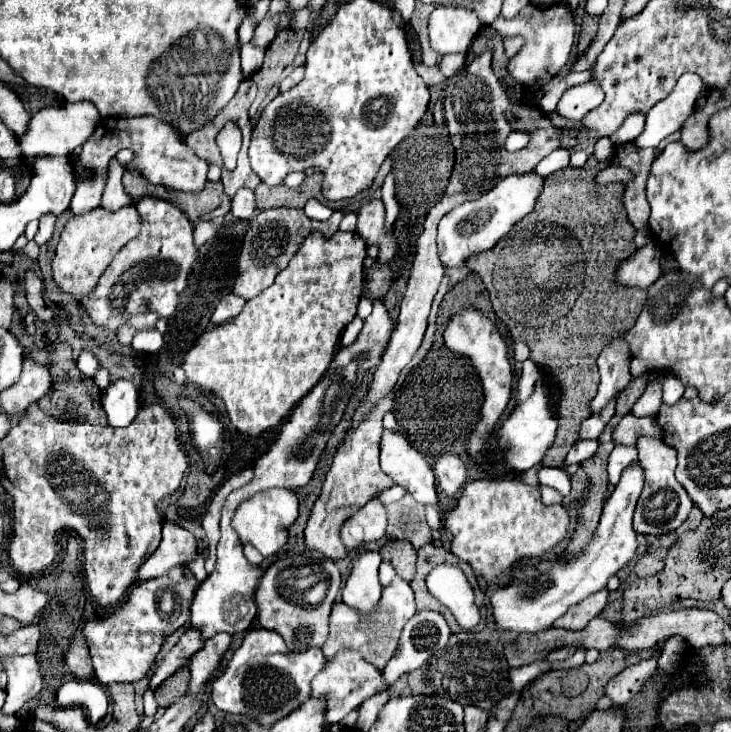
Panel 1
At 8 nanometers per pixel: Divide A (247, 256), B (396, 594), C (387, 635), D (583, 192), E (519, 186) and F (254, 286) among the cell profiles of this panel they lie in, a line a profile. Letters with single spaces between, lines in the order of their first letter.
A F
B C
D
E

